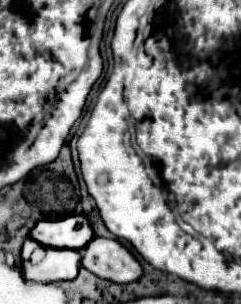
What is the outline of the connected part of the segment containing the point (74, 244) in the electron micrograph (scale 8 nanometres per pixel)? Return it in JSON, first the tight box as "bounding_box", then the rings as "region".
{"bounding_box":[31,215,93,249],"region":[[[69,215],[63,219],[43,219],[31,229],[31,239],[45,247],[83,249],[93,239],[93,229],[85,215]]]}

